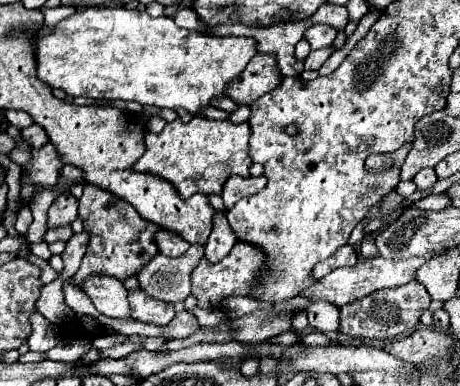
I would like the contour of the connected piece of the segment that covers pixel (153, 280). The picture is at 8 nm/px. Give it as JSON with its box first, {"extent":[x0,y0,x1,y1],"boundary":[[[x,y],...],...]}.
{"extent":[137,244,205,303],"boundary":[[[194,244],[183,253],[181,257],[163,257],[163,255],[155,255],[145,267],[139,269],[137,273],[137,281],[141,285],[141,289],[145,293],[149,293],[155,299],[167,301],[167,303],[175,303],[175,301],[183,301],[189,293],[191,293],[191,273],[193,269],[199,265],[199,259],[204,255],[205,246]]]}

